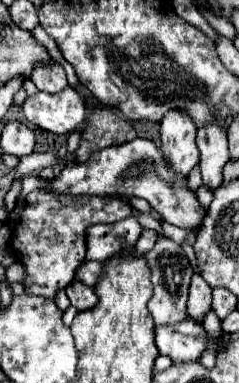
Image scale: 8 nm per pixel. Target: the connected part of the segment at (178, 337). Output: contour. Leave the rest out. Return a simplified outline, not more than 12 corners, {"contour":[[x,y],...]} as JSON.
{"contour":[[188,317],[156,327],[156,347],[172,363],[198,361],[208,333]]}

